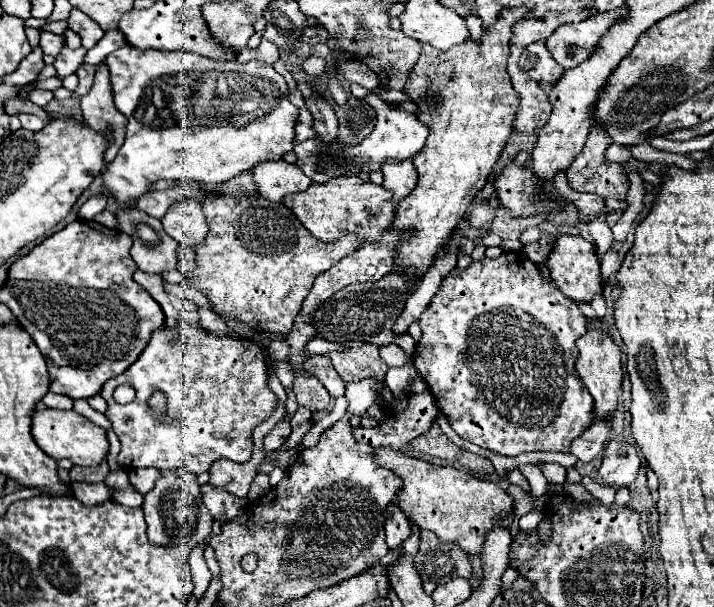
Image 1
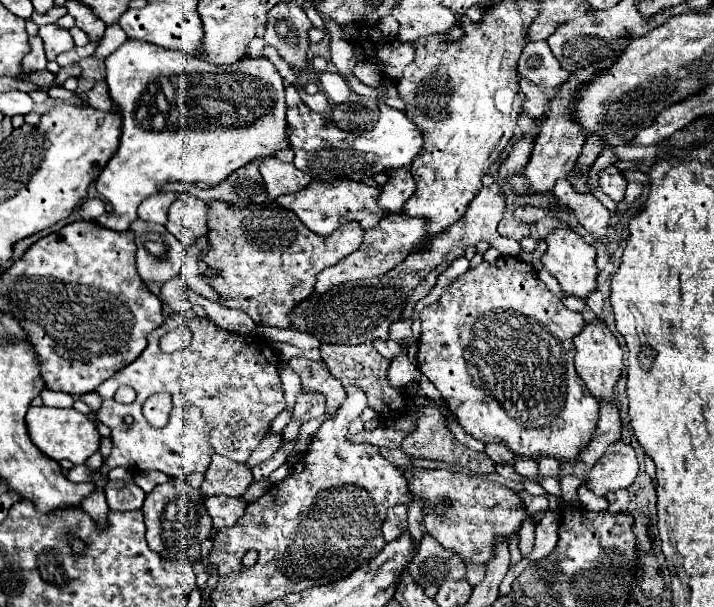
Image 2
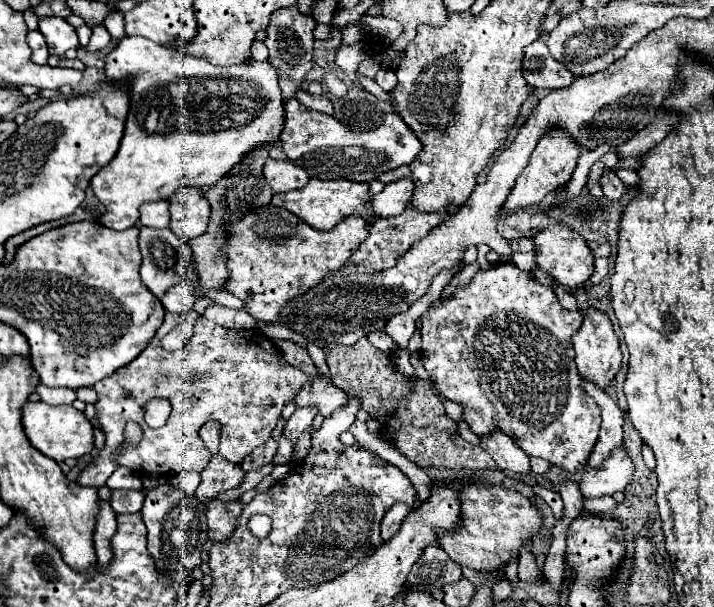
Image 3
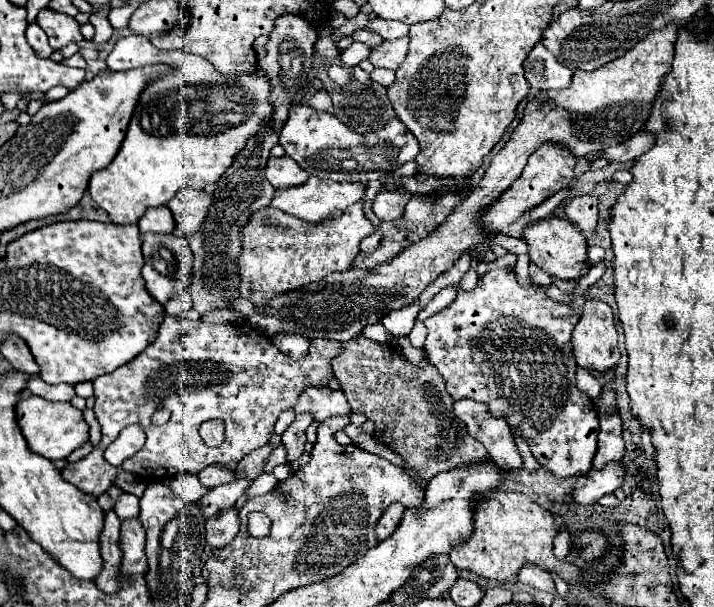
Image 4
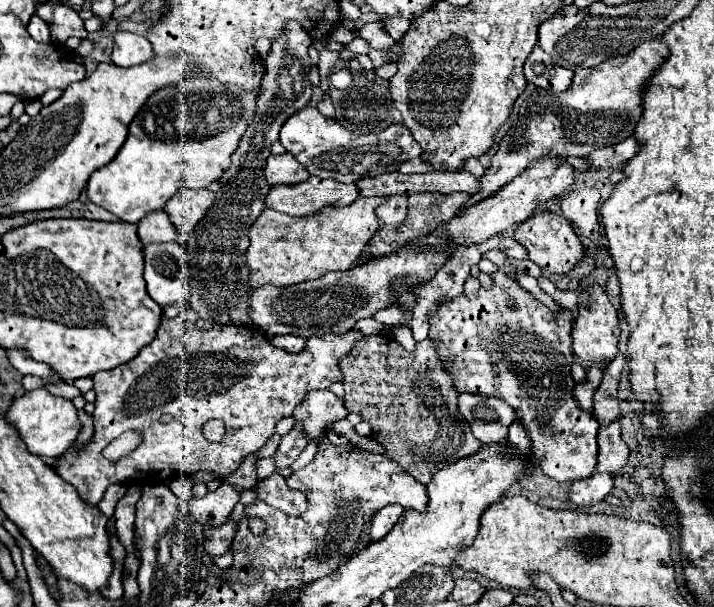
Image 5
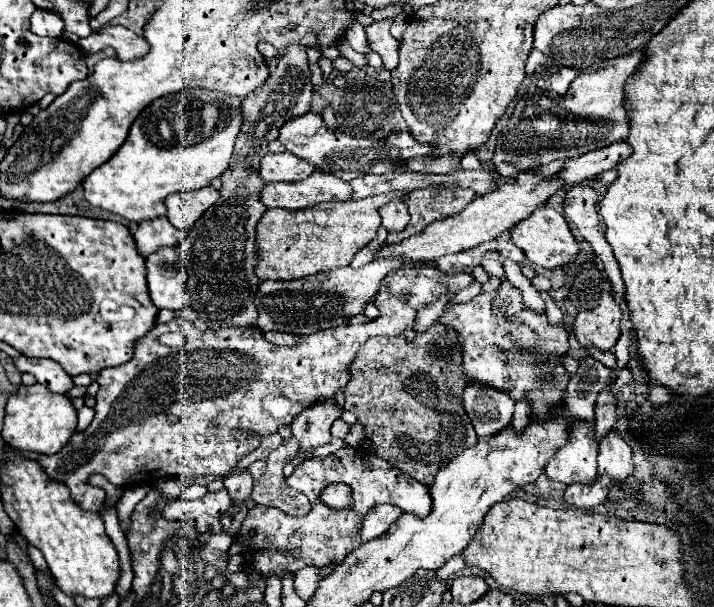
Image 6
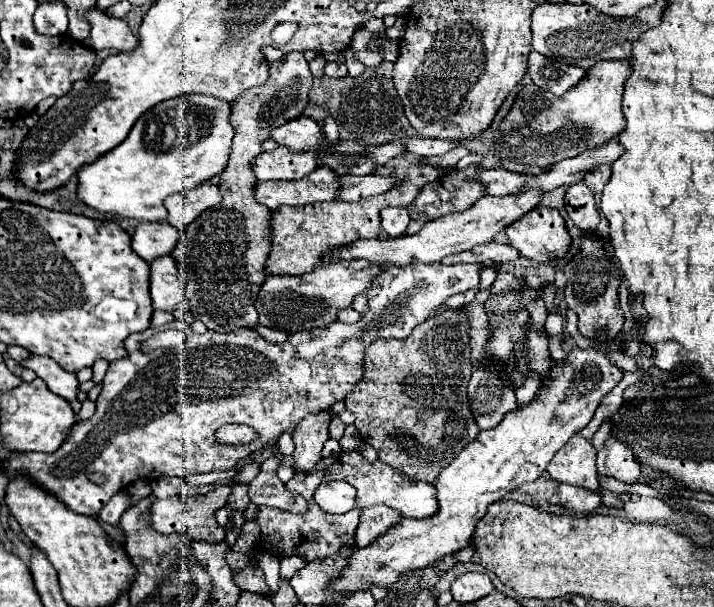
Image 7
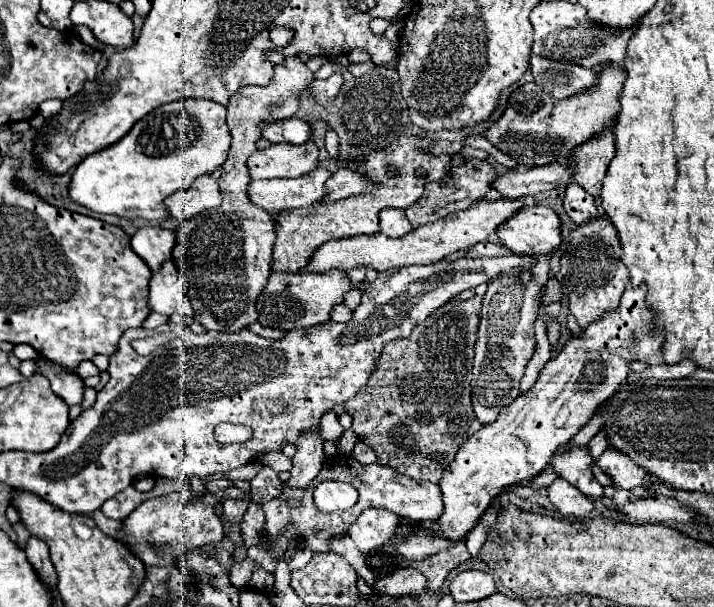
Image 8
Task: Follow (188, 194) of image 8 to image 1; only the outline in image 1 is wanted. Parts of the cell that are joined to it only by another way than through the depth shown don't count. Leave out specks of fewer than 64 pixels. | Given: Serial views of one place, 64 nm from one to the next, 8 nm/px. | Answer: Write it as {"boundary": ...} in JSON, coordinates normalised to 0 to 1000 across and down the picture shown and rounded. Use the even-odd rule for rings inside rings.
{"boundary":[[[258,329],[238,339],[224,366],[230,382],[241,389],[252,405],[275,405],[291,386],[283,333],[277,329]]]}

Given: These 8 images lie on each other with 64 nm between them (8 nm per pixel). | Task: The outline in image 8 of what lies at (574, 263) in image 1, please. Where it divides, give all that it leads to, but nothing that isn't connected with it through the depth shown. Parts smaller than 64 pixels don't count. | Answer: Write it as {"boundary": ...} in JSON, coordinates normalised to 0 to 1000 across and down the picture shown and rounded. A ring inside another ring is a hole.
{"boundary":[[[765,339],[731,343],[695,386],[725,422],[768,422],[787,402],[784,359]]]}

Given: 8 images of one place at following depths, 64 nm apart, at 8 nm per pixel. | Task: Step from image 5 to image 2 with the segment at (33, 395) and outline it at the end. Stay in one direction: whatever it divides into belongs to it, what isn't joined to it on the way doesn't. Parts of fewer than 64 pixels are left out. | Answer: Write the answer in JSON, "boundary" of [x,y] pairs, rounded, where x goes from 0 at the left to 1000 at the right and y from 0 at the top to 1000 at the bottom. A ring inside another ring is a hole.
{"boundary":[[[45,669],[36,682],[36,695],[39,695],[39,712],[45,728],[73,758],[95,758],[101,764],[120,764],[120,758],[134,748],[140,741],[140,712],[132,702],[132,695],[126,689],[120,689],[118,682],[112,682],[104,672],[70,672],[70,669]]]}

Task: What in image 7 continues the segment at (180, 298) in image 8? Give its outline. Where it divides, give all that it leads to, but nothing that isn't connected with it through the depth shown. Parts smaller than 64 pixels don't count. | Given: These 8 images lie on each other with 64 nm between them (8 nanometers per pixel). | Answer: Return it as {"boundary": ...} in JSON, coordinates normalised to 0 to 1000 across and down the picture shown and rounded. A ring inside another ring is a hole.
{"boundary":[[[221,422],[210,435],[210,484],[216,491],[218,511],[249,514],[263,511],[263,494],[258,488],[258,458],[244,432],[244,422]]]}

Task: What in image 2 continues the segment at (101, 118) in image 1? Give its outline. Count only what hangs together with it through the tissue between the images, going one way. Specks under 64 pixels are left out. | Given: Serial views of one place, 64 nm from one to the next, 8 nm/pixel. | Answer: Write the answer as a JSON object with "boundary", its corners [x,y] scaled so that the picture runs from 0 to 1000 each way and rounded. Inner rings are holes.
{"boundary":[[[137,132],[132,138],[132,145],[115,158],[115,165],[123,168],[123,175],[129,175],[134,181],[146,181],[146,185],[160,181],[157,165],[154,165],[154,155],[151,155],[151,142],[146,138],[146,132]]]}

